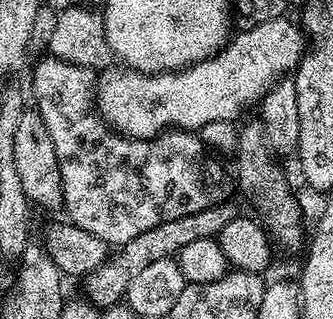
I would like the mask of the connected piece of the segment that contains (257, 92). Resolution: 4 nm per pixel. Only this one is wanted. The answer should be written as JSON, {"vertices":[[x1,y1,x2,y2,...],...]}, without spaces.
{"vertices":[[287,16,270,19,268,22,249,24,240,34,233,36,220,52,196,65,170,73,140,73,127,67,109,67,99,70,96,78,96,112,102,120,124,134,129,139,147,141,150,137,158,137,169,129,199,131,206,123,226,120,235,122,248,108,264,100,269,89,285,75,291,74,300,64,306,52,306,34,299,24,288,21]]}

